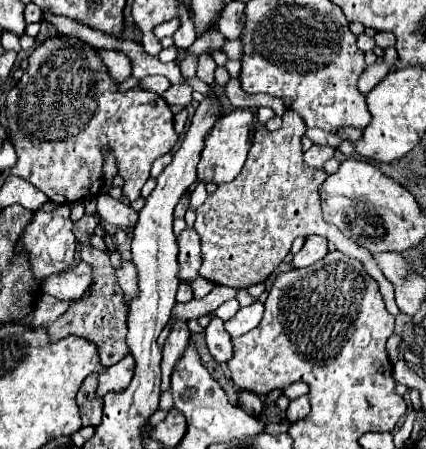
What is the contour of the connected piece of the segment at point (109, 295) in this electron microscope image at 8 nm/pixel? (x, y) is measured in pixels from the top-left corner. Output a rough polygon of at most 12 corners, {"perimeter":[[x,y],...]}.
{"perimeter":[[97,219],[73,225],[93,293],[47,331],[51,341],[83,335],[101,363],[129,353],[123,291],[109,257],[91,247]]}

